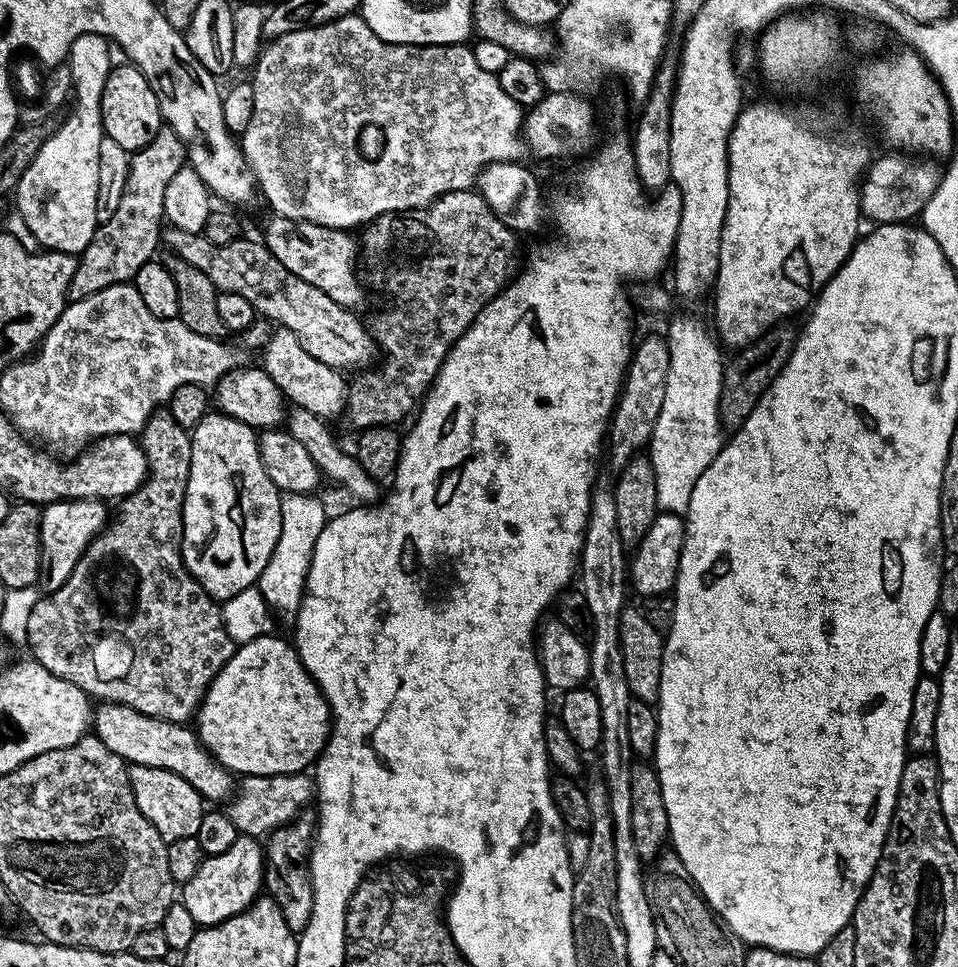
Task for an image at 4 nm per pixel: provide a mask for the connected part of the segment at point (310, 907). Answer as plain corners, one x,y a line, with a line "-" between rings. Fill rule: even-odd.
309,806
288,824
269,832
264,849
264,883
267,895
282,910
282,918
286,926
294,933
303,932
310,922
310,914
314,910
314,888
312,875
308,869
308,857
312,850
312,842
316,838
316,822
318,812

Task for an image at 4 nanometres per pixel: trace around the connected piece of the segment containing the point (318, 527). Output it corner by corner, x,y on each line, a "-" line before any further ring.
312,494
281,495
282,530
278,534
278,542
274,546
274,554
270,554
270,562
266,562
266,570
262,570
258,587
262,598
266,598
268,609
273,617
288,626
295,625
298,610
302,606
304,587
308,581
310,562
314,554
314,546
318,542
318,534
322,534
326,523
324,504

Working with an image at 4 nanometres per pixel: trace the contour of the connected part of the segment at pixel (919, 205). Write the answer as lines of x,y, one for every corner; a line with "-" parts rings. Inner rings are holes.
908,154
888,155
892,156
877,155
860,182
860,210
863,219
872,220
873,225
915,221
941,182
941,169
936,169
931,159
913,158

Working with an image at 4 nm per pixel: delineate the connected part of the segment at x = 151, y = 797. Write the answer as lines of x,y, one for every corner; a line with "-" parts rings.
131,765
128,769
128,784
134,794
134,802
138,802
138,810
158,830
165,842
178,838
190,838
198,834
198,825
206,811
204,797
186,782
186,778
178,778
178,774
170,774
170,770
162,770
154,766

